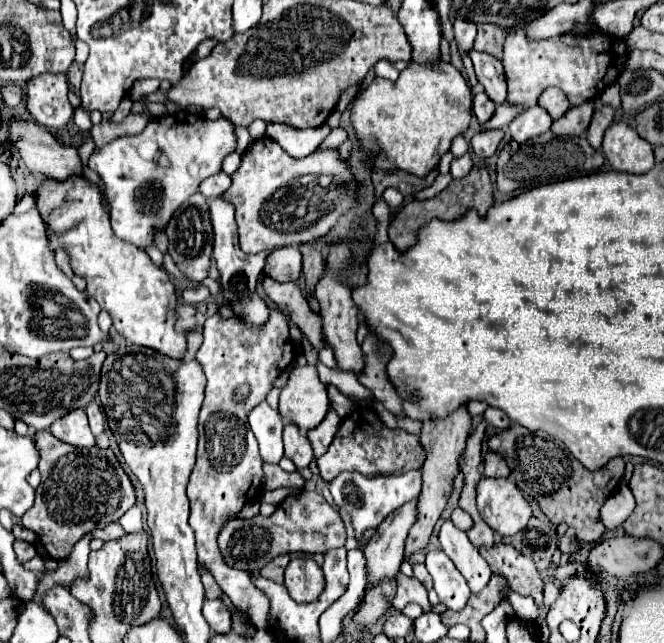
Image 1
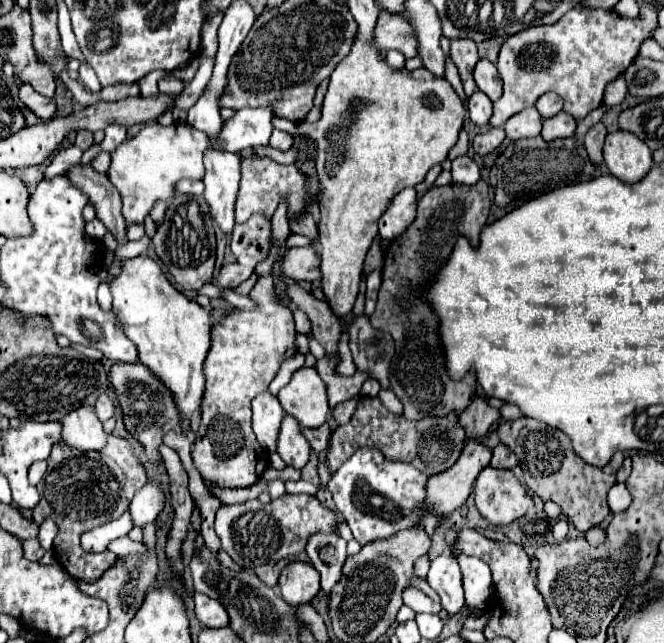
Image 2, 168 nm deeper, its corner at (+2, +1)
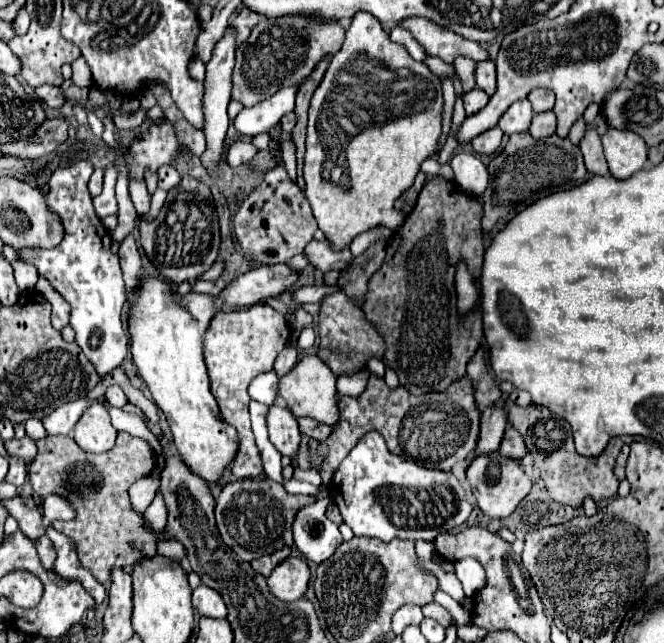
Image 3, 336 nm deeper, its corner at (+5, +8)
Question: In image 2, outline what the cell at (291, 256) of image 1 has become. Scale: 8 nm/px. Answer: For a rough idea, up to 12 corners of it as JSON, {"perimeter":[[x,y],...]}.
{"perimeter":[[294,247],[282,261],[284,275],[296,281],[320,279],[314,247]]}

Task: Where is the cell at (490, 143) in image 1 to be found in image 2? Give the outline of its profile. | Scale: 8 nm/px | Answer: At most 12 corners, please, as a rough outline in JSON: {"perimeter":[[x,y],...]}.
{"perimeter":[[502,127],[478,133],[472,141],[478,155],[492,153],[504,141]]}

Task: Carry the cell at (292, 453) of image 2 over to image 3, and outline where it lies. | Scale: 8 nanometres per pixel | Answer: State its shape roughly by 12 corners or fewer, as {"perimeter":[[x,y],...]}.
{"perimeter":[[283,404],[267,414],[271,444],[297,456],[301,434],[297,418]]}

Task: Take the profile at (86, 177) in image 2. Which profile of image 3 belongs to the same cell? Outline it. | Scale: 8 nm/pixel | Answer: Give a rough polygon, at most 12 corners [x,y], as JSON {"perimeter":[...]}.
{"perimeter":[[133,234],[121,242],[121,258],[127,294],[137,288],[141,256]]}

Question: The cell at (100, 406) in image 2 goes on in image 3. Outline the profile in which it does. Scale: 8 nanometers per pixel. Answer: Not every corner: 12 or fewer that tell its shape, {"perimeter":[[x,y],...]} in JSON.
{"perimeter":[[109,386],[105,398],[111,406],[127,404],[121,386]]}

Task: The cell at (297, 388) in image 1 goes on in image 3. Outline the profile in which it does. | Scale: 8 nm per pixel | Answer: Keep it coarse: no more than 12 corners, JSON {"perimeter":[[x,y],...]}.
{"perimeter":[[315,354],[279,380],[297,416],[335,424],[335,374]]}

